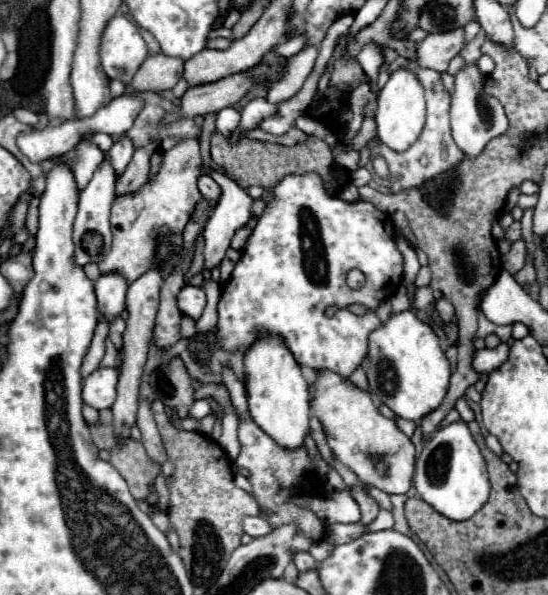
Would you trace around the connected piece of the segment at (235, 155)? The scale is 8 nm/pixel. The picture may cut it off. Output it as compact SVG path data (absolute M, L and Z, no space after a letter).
M212 135L212 159L220 167L226 169L226 173L240 185L240 187L252 187L260 185L266 191L272 191L280 179L286 175L306 175L306 173L318 173L320 177L334 177L334 189L340 189L348 183L348 171L342 171L332 161L330 147L316 137L310 137L308 143L300 143L296 147L284 147L276 143L260 143L242 137L238 145L230 145L226 137Z

